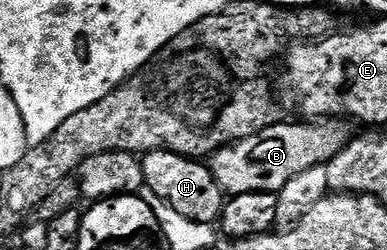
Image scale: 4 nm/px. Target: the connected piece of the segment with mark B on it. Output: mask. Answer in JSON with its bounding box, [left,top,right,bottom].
[207,118,355,197]

